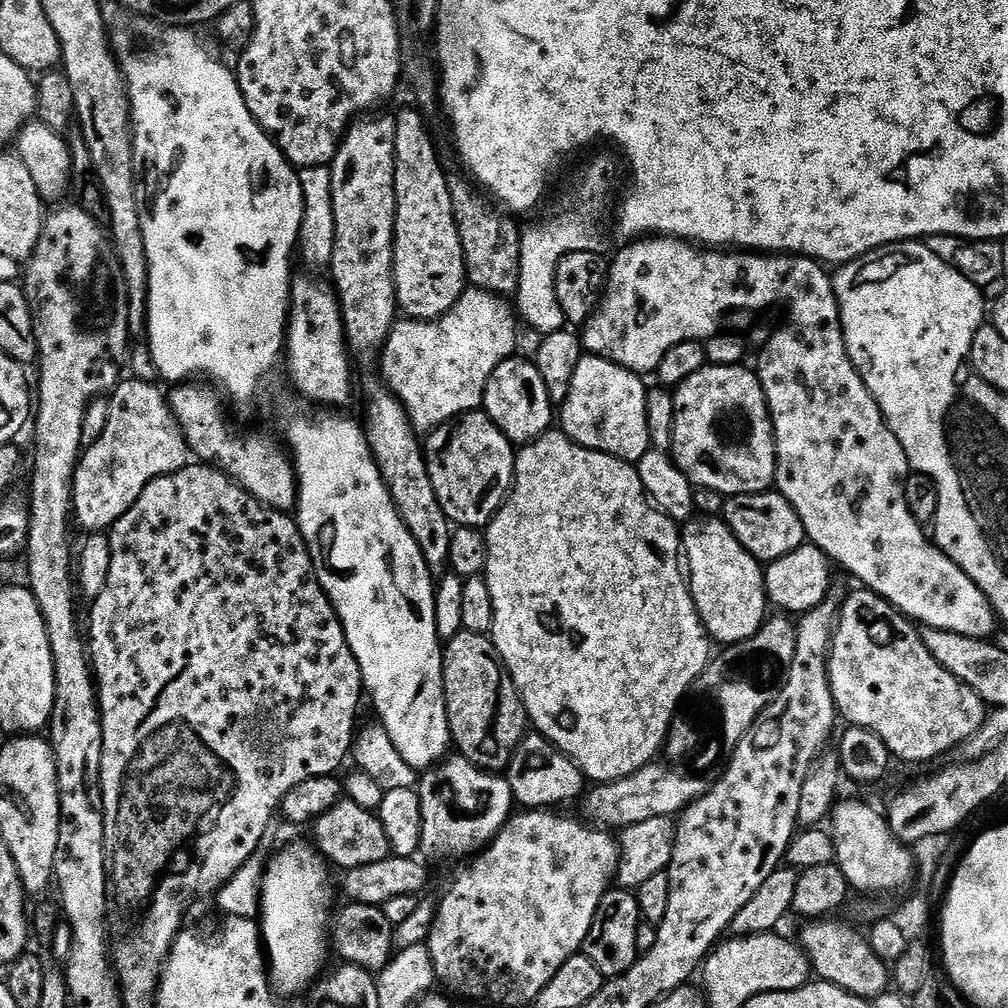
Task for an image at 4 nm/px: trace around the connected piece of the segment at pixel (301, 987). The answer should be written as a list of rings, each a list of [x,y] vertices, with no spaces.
[[[302,844],[282,849],[265,865],[260,882],[258,930],[266,953],[269,983],[279,997],[294,996],[302,991],[305,993],[321,975],[320,970],[326,960],[326,952],[329,953],[330,912],[327,912],[327,908],[330,904],[330,890],[324,868],[326,869],[325,861],[315,852],[315,849]]]

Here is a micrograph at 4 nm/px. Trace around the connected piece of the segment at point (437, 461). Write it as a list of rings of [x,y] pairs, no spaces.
[[[482,410],[466,412],[464,415],[456,417],[455,420],[447,424],[440,425],[439,428],[433,428],[431,432],[427,433],[425,440],[428,441],[423,441],[422,457],[424,460],[424,466],[427,469],[428,482],[430,487],[432,487],[434,495],[436,496],[437,503],[440,504],[441,510],[444,511],[444,515],[448,517],[449,521],[451,521],[453,525],[461,528],[474,528],[477,530],[483,529],[488,525],[488,523],[490,523],[493,516],[495,516],[496,511],[499,510],[501,504],[504,503],[512,486],[512,474],[516,468],[514,445],[512,441],[507,440],[506,437],[504,437],[504,435],[495,428],[492,424],[492,420]]]

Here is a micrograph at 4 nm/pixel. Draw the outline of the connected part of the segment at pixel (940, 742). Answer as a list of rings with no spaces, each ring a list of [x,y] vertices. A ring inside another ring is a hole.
[[[852,596],[838,608],[838,615],[834,621],[832,629],[832,640],[828,646],[828,686],[830,694],[836,703],[836,711],[841,717],[848,719],[849,725],[864,728],[867,732],[873,732],[882,740],[893,757],[905,760],[908,764],[920,764],[923,760],[936,760],[943,752],[959,749],[964,740],[971,738],[986,719],[986,708],[981,700],[975,696],[968,688],[965,688],[959,680],[956,680],[946,669],[935,660],[929,649],[920,640],[915,640],[912,636],[907,636],[898,625],[892,624],[892,620],[884,612],[879,612],[876,608],[871,608],[860,596]]]

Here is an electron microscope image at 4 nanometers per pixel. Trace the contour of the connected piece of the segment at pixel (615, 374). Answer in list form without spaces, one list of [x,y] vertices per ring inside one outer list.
[[[581,355],[575,361],[570,388],[558,408],[558,428],[579,448],[601,452],[625,462],[639,462],[650,451],[646,387],[637,373],[600,356]]]

